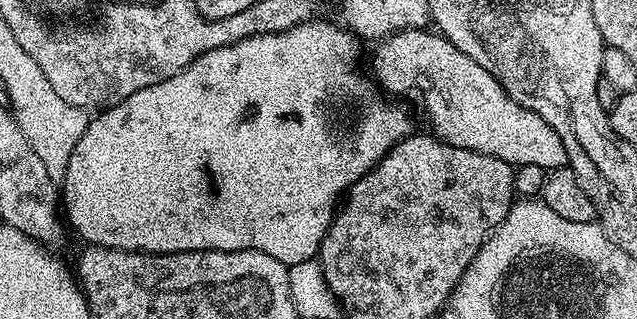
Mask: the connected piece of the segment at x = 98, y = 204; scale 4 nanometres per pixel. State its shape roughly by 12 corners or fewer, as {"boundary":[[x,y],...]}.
{"boundary":[[312,18],[87,121],[68,225],[314,260],[411,116]]}

